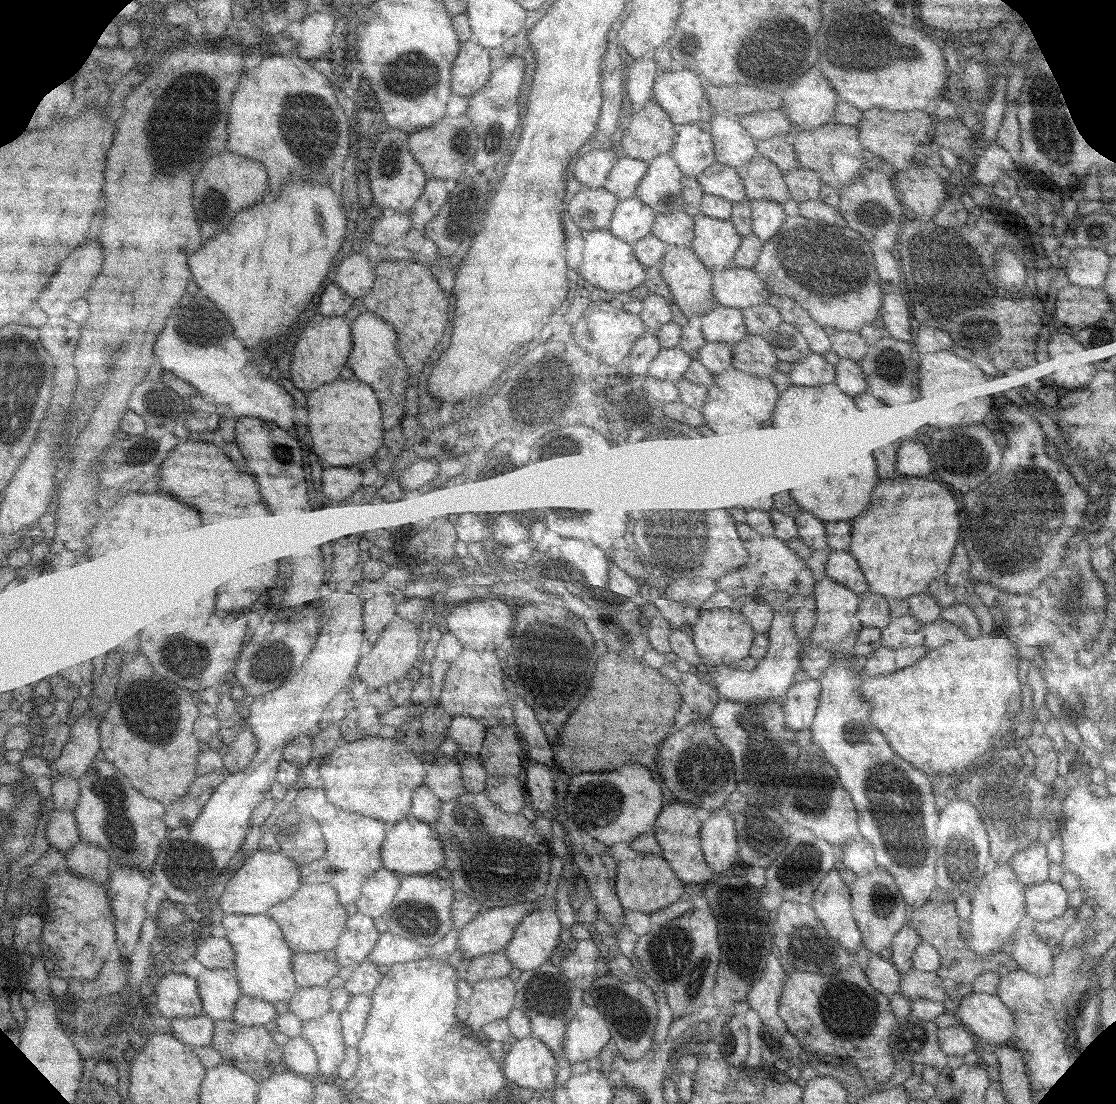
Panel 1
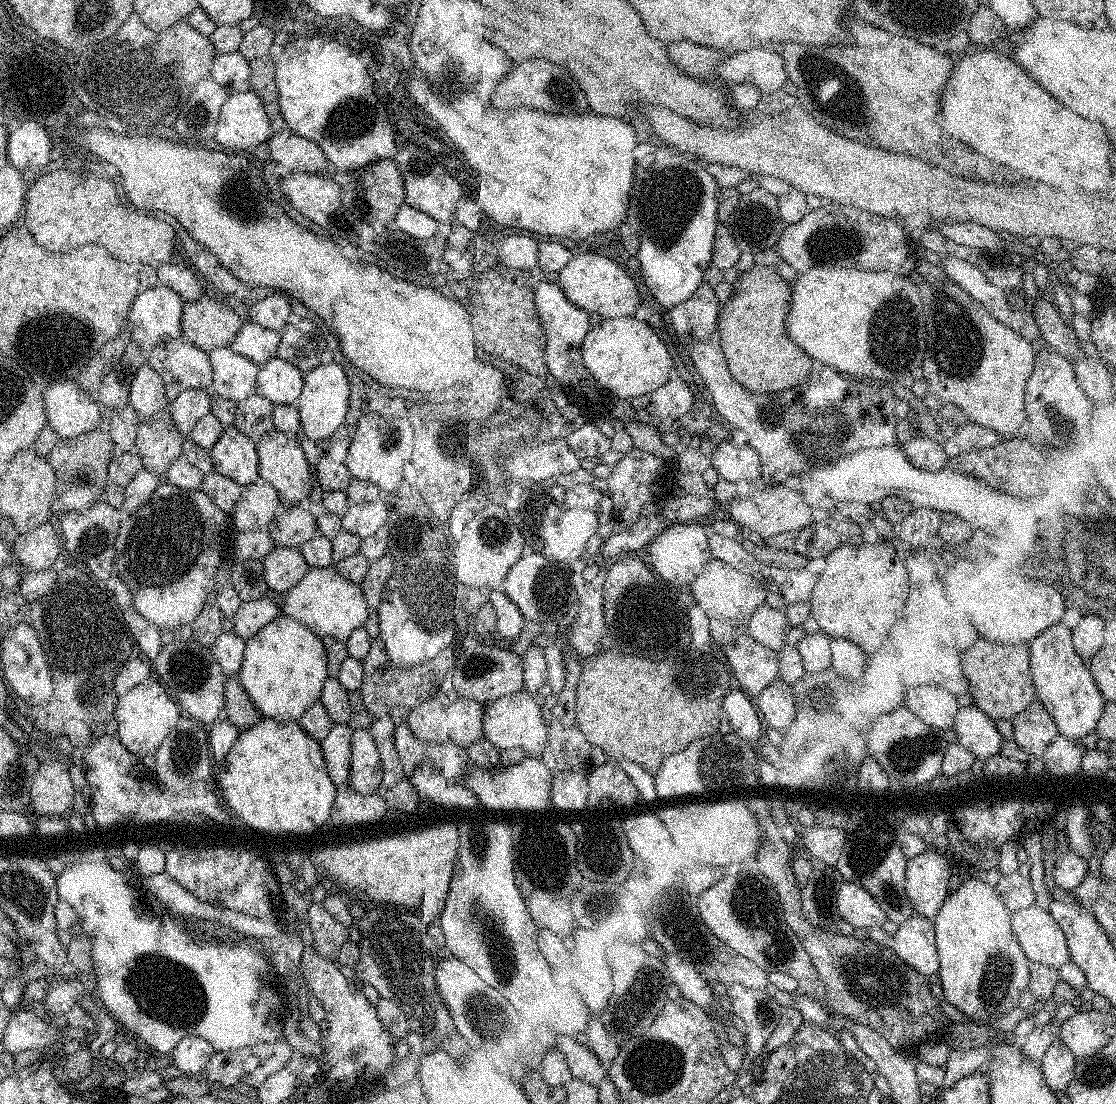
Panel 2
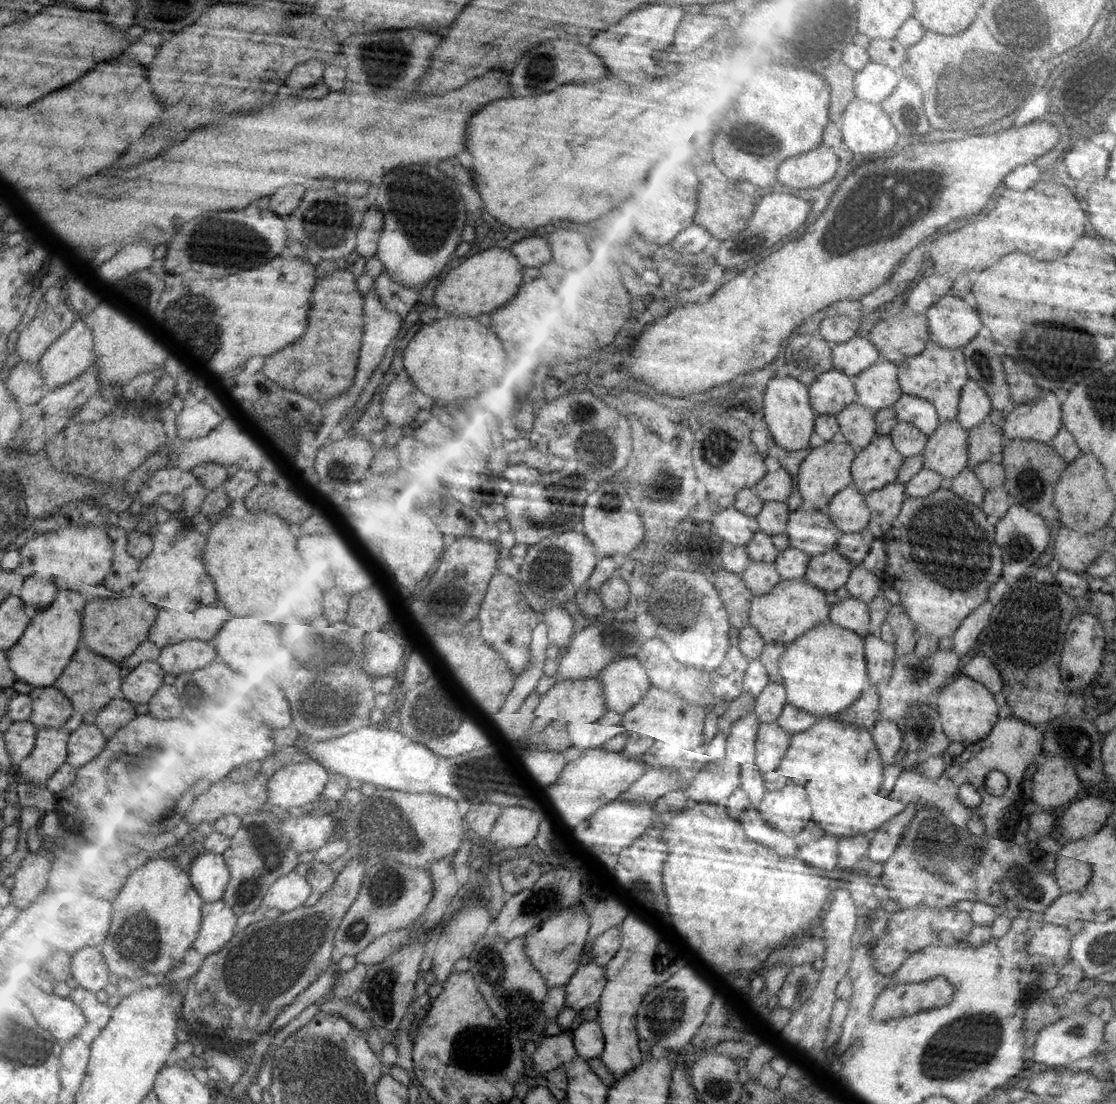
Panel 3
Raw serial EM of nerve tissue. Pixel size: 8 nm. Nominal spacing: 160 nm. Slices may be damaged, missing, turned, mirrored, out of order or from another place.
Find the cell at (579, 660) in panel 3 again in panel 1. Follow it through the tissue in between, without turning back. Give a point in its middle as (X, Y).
(696, 591)

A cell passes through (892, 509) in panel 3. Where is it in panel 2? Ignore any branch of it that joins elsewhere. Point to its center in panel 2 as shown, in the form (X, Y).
(224, 493)

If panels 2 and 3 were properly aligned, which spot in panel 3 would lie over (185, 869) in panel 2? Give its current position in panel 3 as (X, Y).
(947, 931)

